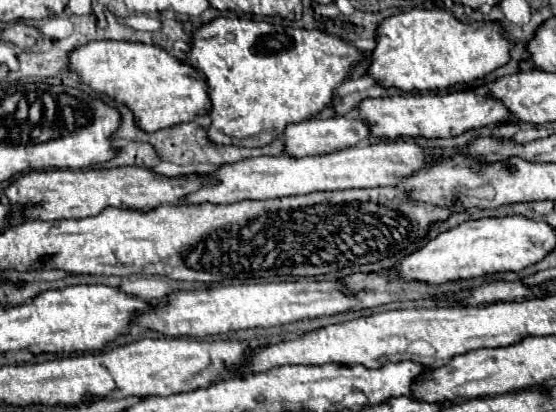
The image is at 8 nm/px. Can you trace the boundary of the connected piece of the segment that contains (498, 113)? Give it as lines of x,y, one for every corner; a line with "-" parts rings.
447,92
447,94
397,94
385,98
367,98
359,104
361,120
371,126
371,134
377,138
449,138
467,130
501,124
509,118
507,106
489,96
475,92

